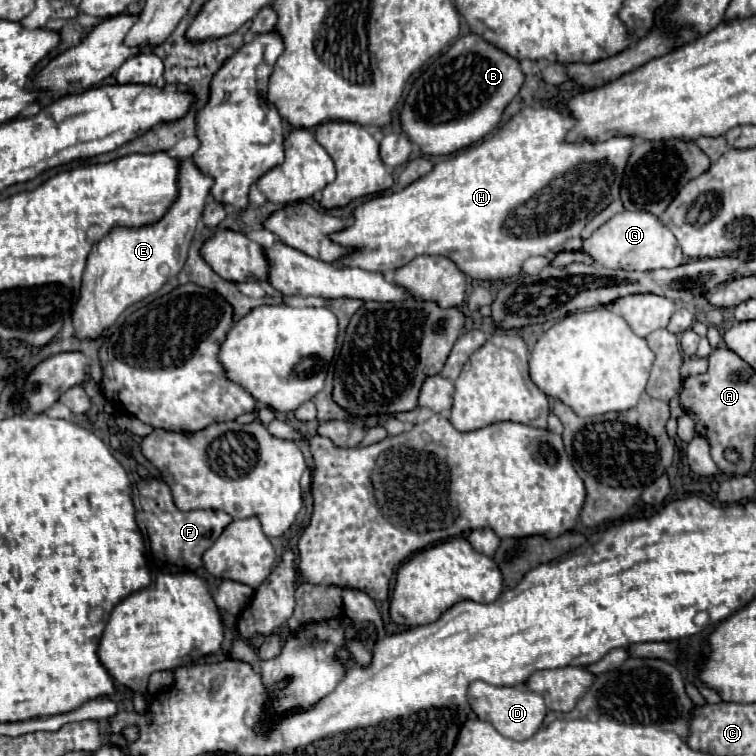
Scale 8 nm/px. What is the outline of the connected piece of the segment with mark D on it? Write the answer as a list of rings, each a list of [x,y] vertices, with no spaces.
[[[471,682],[467,690],[469,706],[477,714],[479,720],[493,724],[503,736],[513,740],[527,740],[531,738],[543,724],[547,714],[545,702],[535,692],[529,692],[521,686],[491,686],[487,682]]]

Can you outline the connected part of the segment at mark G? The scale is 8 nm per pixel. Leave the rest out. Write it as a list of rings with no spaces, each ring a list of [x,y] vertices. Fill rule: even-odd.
[[[625,210],[605,222],[591,238],[583,240],[581,246],[597,264],[621,270],[655,270],[655,268],[677,268],[683,262],[683,252],[673,232],[663,226],[658,217],[645,210]]]

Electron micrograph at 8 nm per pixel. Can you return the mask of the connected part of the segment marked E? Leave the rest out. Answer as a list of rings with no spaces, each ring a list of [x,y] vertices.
[[[179,160],[179,196],[167,214],[145,228],[113,228],[97,246],[95,254],[89,254],[87,266],[83,272],[81,298],[73,310],[73,328],[75,338],[93,340],[101,330],[111,328],[125,308],[131,304],[155,294],[169,278],[177,276],[187,260],[187,248],[191,244],[195,226],[201,218],[205,198],[213,180],[203,172],[197,172],[197,166],[189,160]]]

